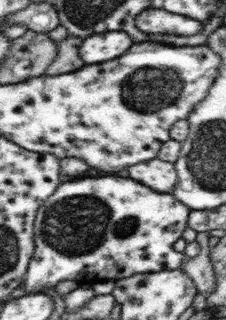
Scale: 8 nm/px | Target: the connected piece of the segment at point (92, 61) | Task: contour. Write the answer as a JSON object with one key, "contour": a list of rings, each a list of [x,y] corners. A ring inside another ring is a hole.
{"contour":[[[125,32],[93,34],[83,40],[79,48],[79,58],[84,65],[95,65],[121,56],[131,46],[131,38]]]}

